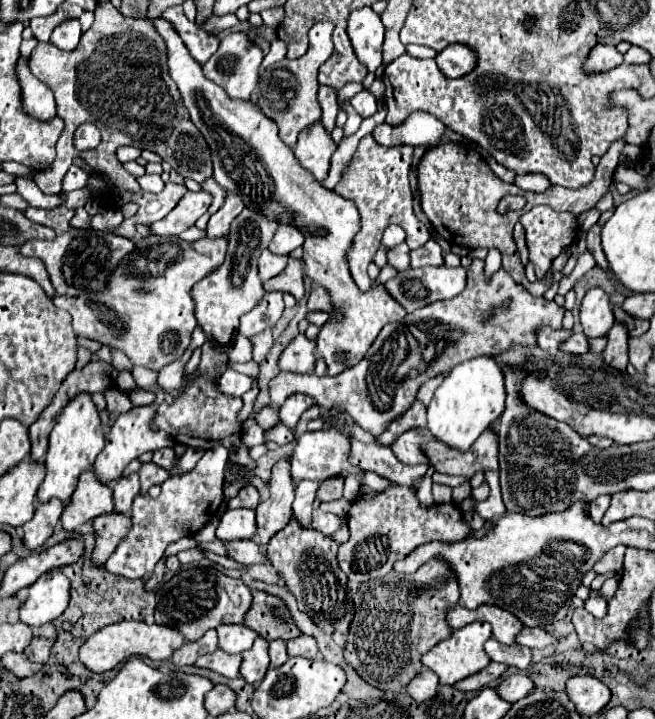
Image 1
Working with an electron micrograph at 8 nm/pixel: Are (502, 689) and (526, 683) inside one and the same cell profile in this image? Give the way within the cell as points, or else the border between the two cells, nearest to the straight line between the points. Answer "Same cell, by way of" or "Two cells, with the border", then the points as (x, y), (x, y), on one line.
Same cell, by way of (514, 688)

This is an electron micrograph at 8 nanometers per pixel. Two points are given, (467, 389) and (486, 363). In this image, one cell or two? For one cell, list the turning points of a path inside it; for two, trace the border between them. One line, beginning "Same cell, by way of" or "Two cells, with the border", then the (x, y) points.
Same cell, by way of (479, 376)

